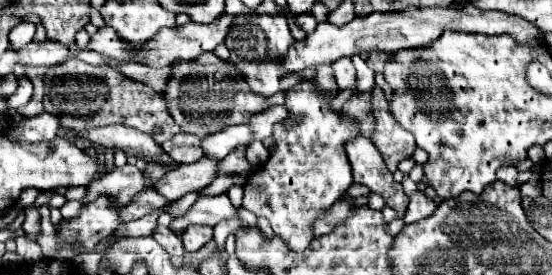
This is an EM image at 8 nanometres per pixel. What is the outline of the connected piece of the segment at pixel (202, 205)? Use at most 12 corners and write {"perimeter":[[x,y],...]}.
{"perimeter":[[226,195],[198,197],[188,213],[174,217],[172,233],[182,235],[190,225],[214,227],[236,217]]}

